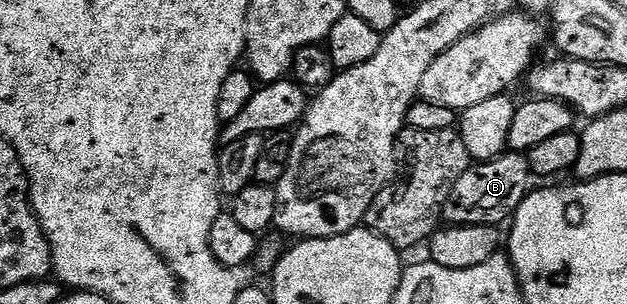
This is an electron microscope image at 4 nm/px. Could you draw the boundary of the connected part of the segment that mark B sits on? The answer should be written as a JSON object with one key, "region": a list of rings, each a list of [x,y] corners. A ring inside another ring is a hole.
{"region":[[[504,152],[492,162],[473,164],[455,185],[443,209],[443,218],[456,226],[499,226],[499,218],[514,215],[515,209],[527,198],[533,186],[531,181],[531,159],[523,152]]]}

